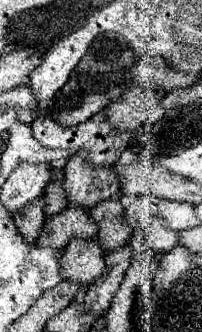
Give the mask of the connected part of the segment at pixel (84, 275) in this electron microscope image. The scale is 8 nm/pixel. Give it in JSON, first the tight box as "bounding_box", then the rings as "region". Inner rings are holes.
{"bounding_box":[62,237,104,287],"region":[[[72,237],[62,257],[64,277],[80,283],[80,287],[92,285],[104,271],[104,251],[96,237]]]}

